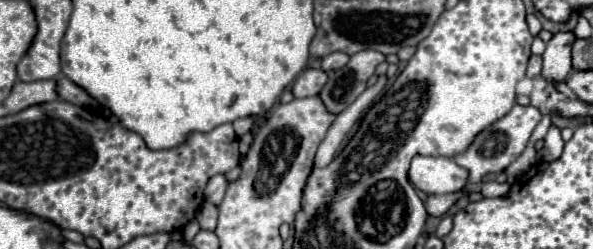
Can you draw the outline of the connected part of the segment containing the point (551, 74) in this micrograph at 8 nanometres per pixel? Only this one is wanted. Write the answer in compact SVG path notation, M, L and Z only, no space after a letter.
M559 31L547 43L543 53L543 75L549 81L565 81L571 73L571 47L575 43L573 31Z

